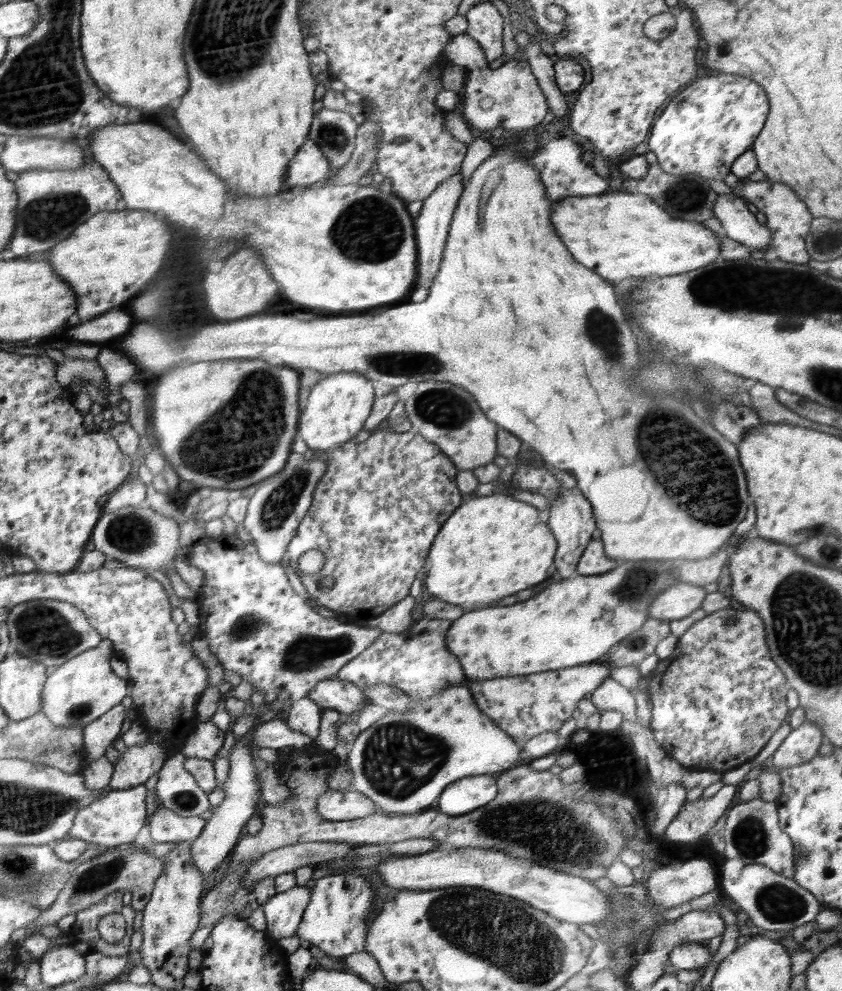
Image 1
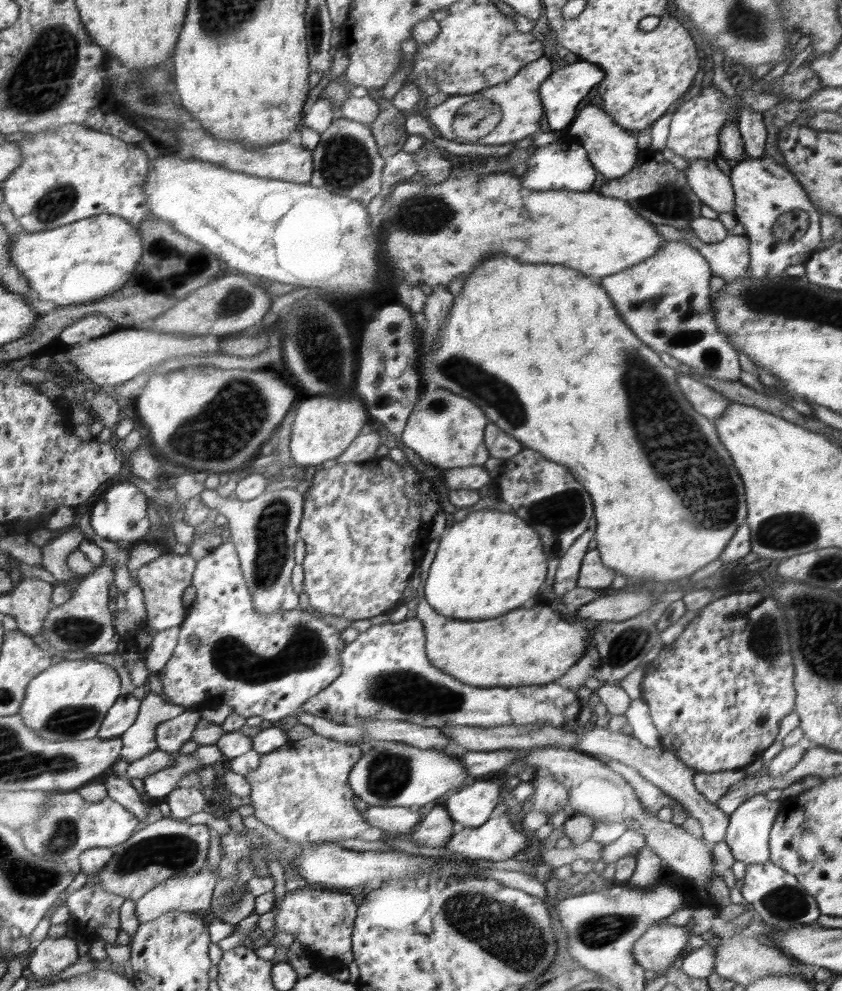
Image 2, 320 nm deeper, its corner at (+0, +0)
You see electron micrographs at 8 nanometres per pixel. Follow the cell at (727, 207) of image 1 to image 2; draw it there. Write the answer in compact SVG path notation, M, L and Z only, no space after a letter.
M714 160L688 161L684 174L692 192L718 213L734 212L735 189L730 176L724 174Z

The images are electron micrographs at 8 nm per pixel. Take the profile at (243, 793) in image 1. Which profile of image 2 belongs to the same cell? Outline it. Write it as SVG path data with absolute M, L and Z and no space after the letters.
M205 864L197 874L169 878L136 901L135 914L137 919L139 922L148 922L173 910L208 911L211 908L211 901L214 900L215 886L219 880L218 869L214 873L214 871L210 871L208 864Z

